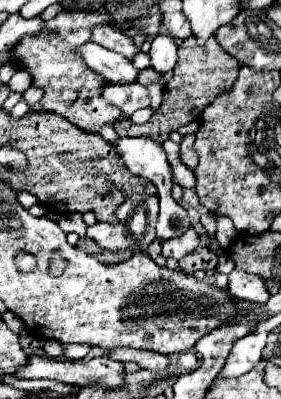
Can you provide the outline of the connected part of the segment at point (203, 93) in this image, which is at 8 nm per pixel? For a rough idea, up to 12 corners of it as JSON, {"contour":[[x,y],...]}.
{"contour":[[214,36],[182,40],[164,100],[128,136],[162,144],[236,80]]}

